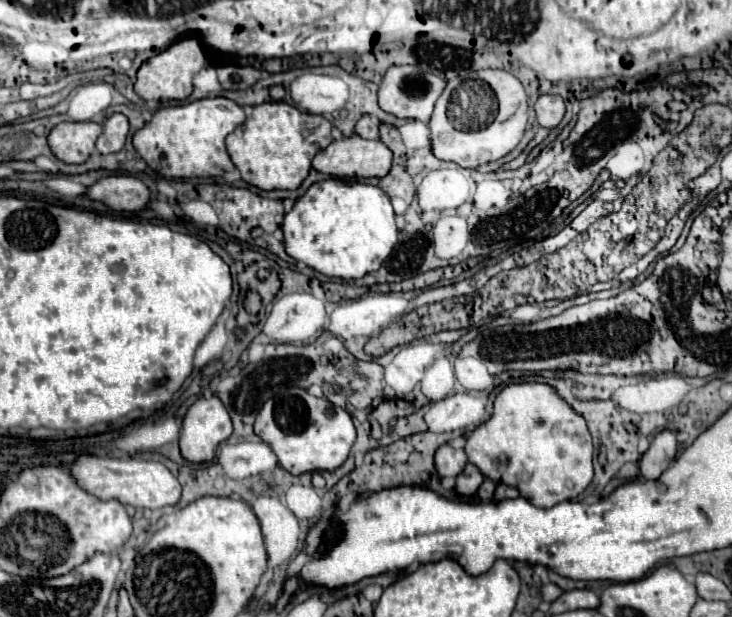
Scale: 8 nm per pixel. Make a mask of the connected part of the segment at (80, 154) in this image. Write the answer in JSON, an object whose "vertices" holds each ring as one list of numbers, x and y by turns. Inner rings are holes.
{"vertices":[[64,121,50,131,48,145,56,159,64,163,84,163,94,151,94,143,100,133,102,127,98,123]]}

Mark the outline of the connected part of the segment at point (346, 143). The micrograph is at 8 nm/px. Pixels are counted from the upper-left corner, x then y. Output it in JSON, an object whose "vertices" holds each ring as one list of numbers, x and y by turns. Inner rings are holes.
{"vertices":[[358,135,344,137,340,141,332,141,326,149,322,149,314,161,312,167,324,175,340,177,340,179,368,179,368,177,384,177,390,171,392,165,392,151,382,141,368,141]]}

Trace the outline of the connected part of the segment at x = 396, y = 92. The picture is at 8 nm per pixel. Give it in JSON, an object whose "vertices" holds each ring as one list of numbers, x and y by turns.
{"vertices":[[414,65,390,67,380,83,380,89,378,89,378,105,386,113,392,113,400,119,418,119,418,121,428,123,432,109,434,109,434,101,438,99,442,89,444,89,444,81,440,77,430,75,430,73,422,73]]}

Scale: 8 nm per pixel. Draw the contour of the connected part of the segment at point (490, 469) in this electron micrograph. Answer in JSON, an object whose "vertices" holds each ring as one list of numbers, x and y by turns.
{"vertices":[[550,385,504,387,492,417,466,439,466,455,494,483,506,483,538,507,576,499,592,481,592,437,582,415,574,413]]}

